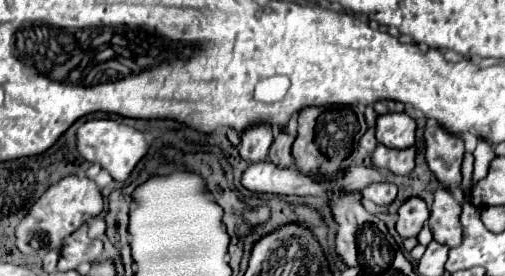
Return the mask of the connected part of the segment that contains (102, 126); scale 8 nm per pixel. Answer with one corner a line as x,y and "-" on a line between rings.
91,118
91,120
85,120
77,130
79,154
89,162
97,160
105,170
111,172
111,176
117,182
125,182
129,178
135,164
145,156
147,146
149,144
147,144
147,140
143,138
143,134
139,130
135,130
133,126
123,124
117,118

